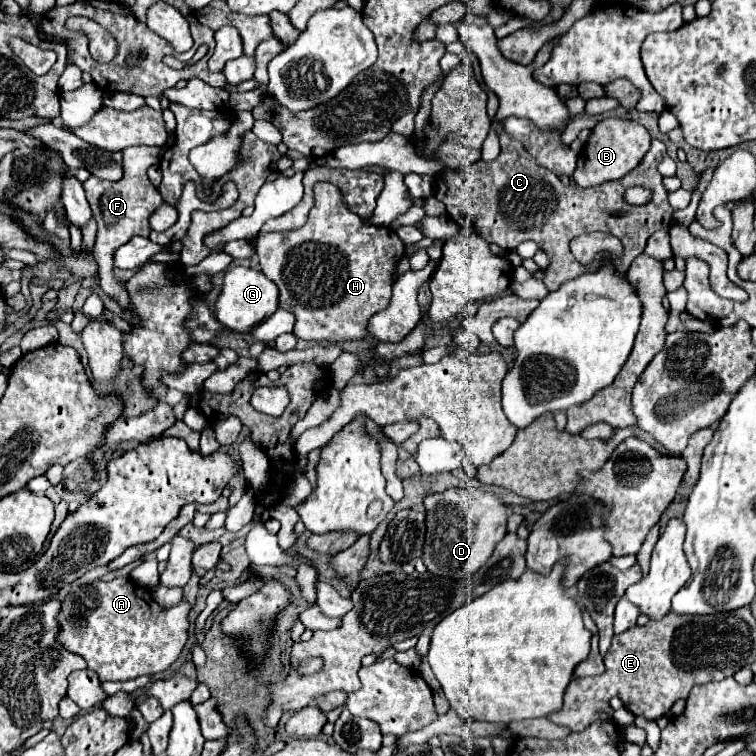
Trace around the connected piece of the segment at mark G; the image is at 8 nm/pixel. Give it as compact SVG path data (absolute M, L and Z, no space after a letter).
M238 265L228 269L224 275L224 287L216 301L214 315L226 329L250 331L254 325L258 325L278 309L278 295L278 287L262 271Z

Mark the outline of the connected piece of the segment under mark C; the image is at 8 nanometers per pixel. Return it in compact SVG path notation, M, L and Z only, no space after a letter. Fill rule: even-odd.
M496 127L500 135L500 155L498 159L484 163L478 161L464 169L444 169L438 181L446 181L444 193L440 193L442 203L446 205L448 215L462 225L468 225L486 241L504 247L506 251L514 249L524 239L534 239L542 251L552 257L550 267L546 269L546 287L556 291L562 283L572 281L588 271L570 253L568 243L584 233L604 231L618 237L624 245L624 255L614 261L616 273L626 275L634 257L644 251L646 239L658 229L670 229L674 209L668 203L668 191L662 185L662 175L656 171L658 161L666 155L666 145L658 139L652 139L652 145L640 165L630 171L622 181L608 181L598 187L578 187L578 185L562 185L562 181L540 167L520 143L512 141L502 127ZM630 187L646 187L652 191L652 197L646 205L630 205L624 199L626 189Z

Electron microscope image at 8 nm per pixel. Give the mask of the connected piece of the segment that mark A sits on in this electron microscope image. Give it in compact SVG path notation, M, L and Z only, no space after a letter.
M116 577L112 581L96 581L92 585L82 585L64 597L60 611L62 633L60 641L72 653L78 653L86 659L88 667L98 673L100 681L130 681L140 675L154 675L168 669L180 655L186 637L188 637L188 603L178 603L176 607L160 607L152 591L134 583L130 577Z

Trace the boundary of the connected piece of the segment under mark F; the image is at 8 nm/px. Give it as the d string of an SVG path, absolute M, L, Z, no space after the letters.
M131 146L122 151L122 181L102 181L100 177L90 177L86 179L84 191L86 199L92 207L92 215L98 223L98 237L96 237L96 247L94 247L94 259L98 261L98 275L100 275L100 285L102 289L112 295L122 309L128 309L130 299L122 287L122 283L114 277L114 265L112 265L112 253L120 245L128 243L132 237L150 235L150 215L164 203L160 191L150 183L148 179L148 167L160 163L166 146Z

